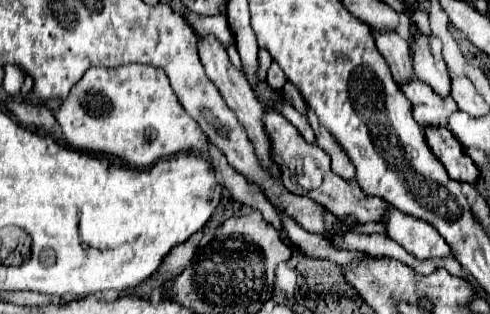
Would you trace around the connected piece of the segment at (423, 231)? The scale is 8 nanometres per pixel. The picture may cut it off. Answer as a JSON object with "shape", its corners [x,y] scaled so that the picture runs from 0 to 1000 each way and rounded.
{"shape":[[[796,666],[784,717],[792,729],[796,761],[816,774],[837,812],[845,812],[857,831],[927,812],[927,799],[906,768],[906,755],[869,704],[857,704],[820,672]]]}

